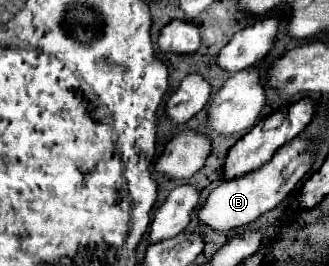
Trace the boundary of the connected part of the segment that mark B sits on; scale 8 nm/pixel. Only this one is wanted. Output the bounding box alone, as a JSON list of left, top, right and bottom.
[198,138,310,232]

